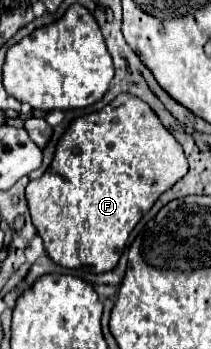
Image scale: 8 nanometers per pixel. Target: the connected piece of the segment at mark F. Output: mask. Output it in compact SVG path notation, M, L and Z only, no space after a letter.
M120 94L100 112L74 120L58 142L50 170L26 186L32 222L44 240L48 256L64 268L90 268L96 274L116 268L130 232L154 206L160 194L172 188L188 172L182 146L162 126L156 112L132 94Z

